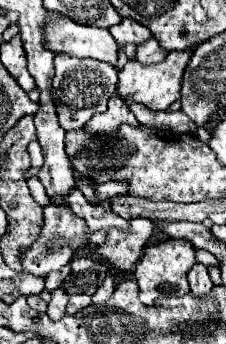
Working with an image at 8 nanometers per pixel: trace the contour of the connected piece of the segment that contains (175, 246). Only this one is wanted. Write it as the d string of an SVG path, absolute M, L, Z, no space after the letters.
M169 238L163 242L149 244L143 250L143 256L139 258L133 270L139 286L139 300L151 306L159 296L185 296L189 292L187 270L191 264L195 264L195 254L193 254L193 246L187 240Z

